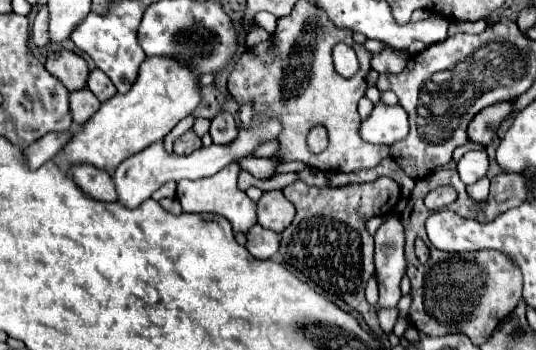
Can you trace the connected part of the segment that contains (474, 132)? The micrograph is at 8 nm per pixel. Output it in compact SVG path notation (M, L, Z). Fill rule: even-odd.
M499 101L491 107L485 107L483 111L479 111L473 121L469 123L469 139L479 143L479 145L489 145L489 141L493 139L493 135L497 133L501 121L513 111L513 101Z

